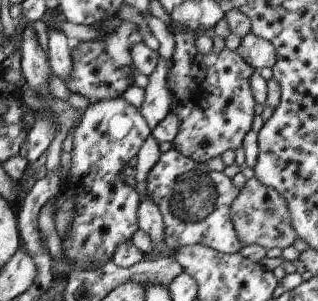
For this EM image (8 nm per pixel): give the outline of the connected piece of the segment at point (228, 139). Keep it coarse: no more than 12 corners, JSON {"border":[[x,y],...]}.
{"border":[[173,34],[173,147],[206,162],[239,151],[255,69]]}

